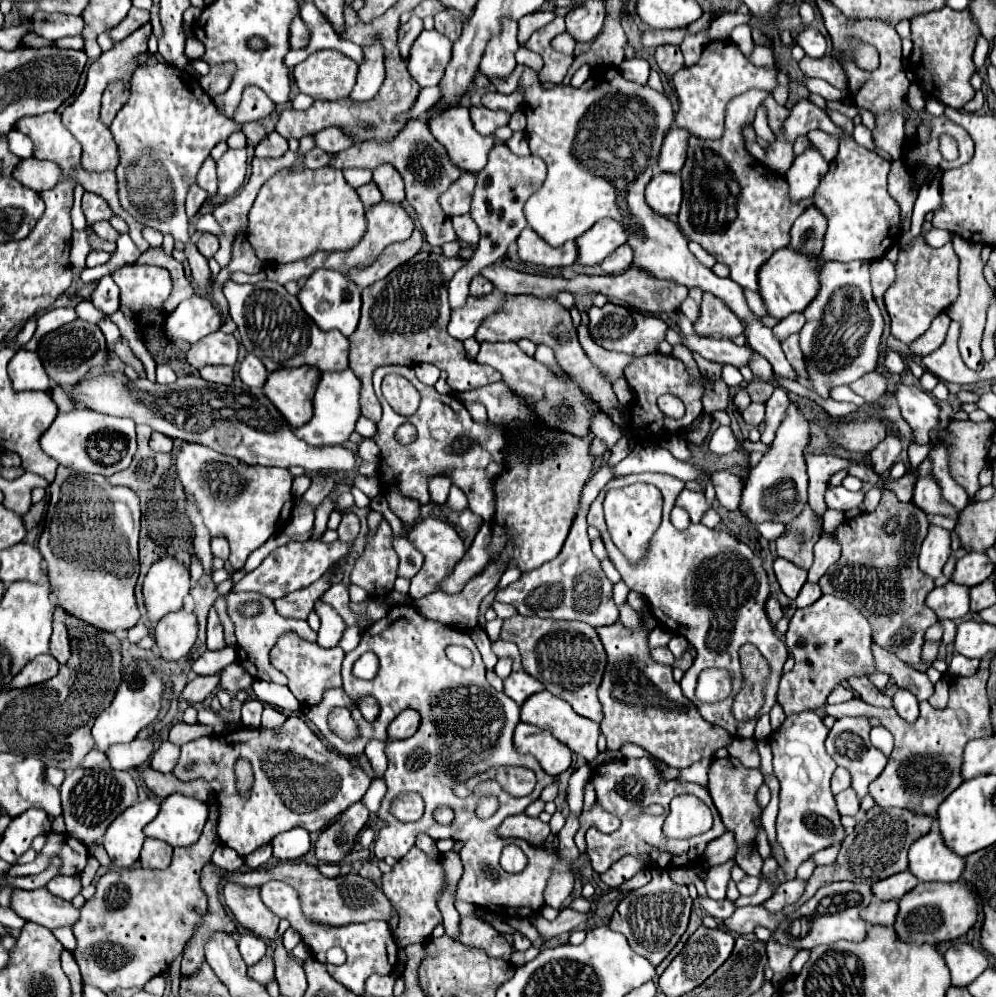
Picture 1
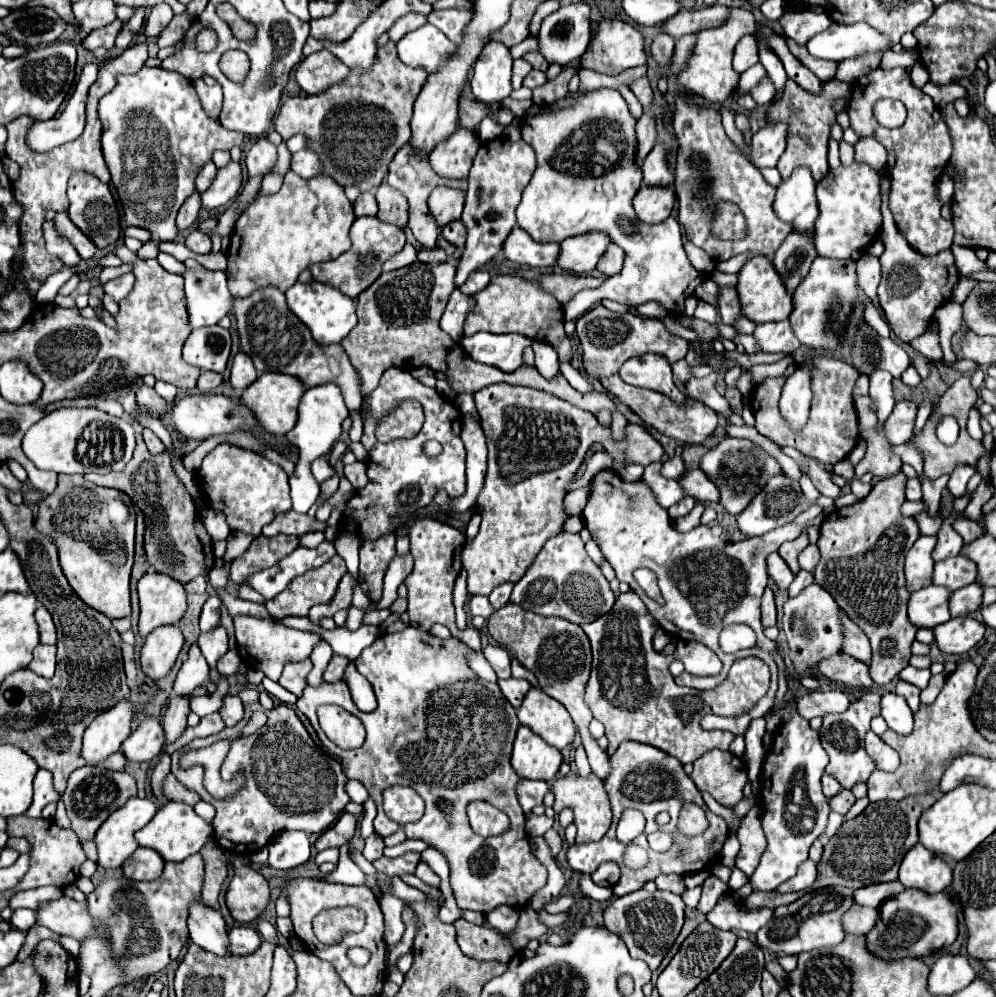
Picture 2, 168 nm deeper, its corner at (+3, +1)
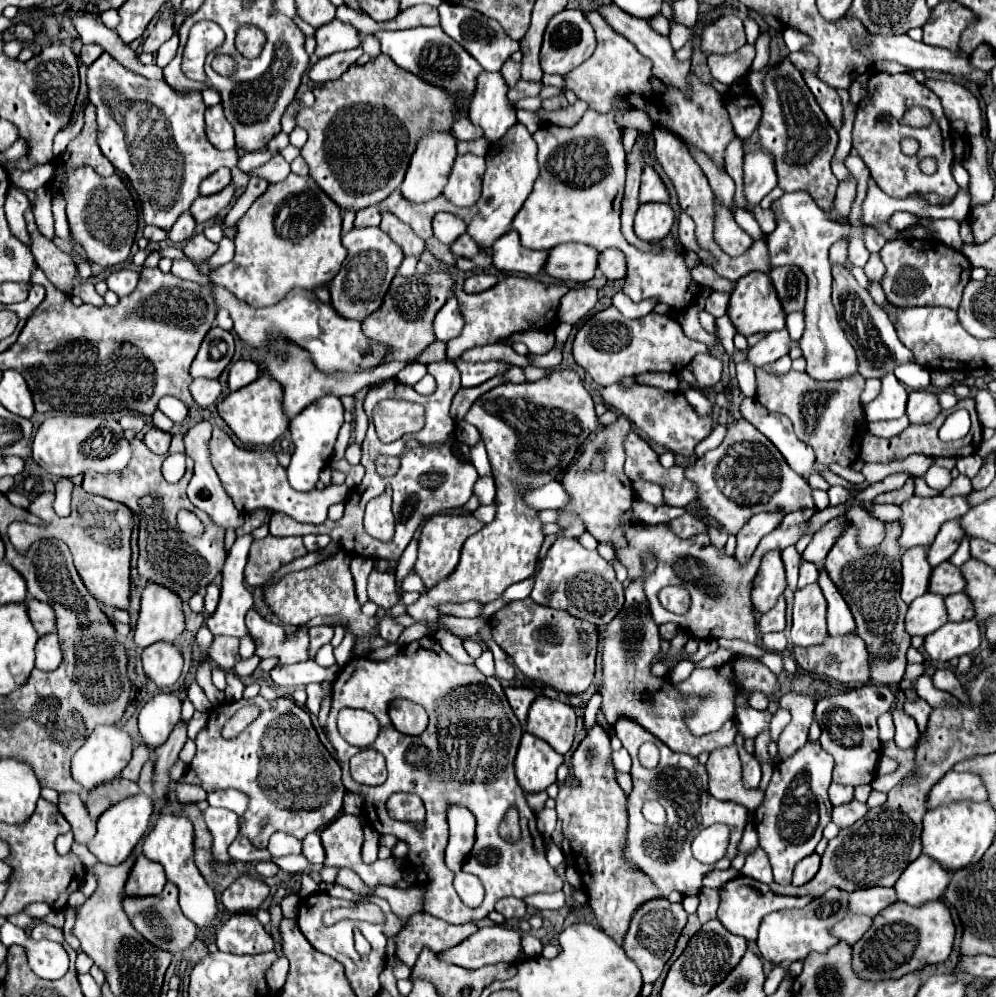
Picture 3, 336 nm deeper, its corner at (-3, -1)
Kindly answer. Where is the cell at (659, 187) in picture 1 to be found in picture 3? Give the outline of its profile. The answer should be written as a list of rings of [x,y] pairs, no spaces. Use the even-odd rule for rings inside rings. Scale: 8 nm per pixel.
[[[640,204],[636,218],[634,218],[634,232],[640,240],[646,242],[660,242],[664,236],[668,236],[670,228],[674,224],[674,210],[670,204]]]

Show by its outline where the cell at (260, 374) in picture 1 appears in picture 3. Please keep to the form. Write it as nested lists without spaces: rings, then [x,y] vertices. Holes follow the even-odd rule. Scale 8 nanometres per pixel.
[[[238,360],[230,366],[228,386],[230,386],[230,390],[240,390],[240,388],[248,386],[250,382],[254,382],[258,376],[260,376],[260,370],[252,360]]]

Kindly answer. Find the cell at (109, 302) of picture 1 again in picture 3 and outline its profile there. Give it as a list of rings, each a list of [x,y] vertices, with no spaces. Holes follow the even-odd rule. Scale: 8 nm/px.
[[[122,268],[122,270],[114,270],[108,278],[106,284],[112,292],[116,292],[118,296],[128,296],[136,284],[138,284],[138,270],[130,270],[130,268]]]

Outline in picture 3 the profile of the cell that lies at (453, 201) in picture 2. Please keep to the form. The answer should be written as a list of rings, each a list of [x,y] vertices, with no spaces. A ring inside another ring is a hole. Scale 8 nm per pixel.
[[[440,212],[432,220],[432,230],[434,230],[434,238],[438,238],[442,244],[450,246],[454,240],[458,240],[466,232],[466,226],[464,226],[464,222],[460,222],[460,218]]]

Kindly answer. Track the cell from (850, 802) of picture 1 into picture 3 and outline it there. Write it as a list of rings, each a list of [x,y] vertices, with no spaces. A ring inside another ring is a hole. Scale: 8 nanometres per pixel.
[[[852,800],[852,802],[848,802],[848,804],[844,804],[844,806],[836,806],[836,808],[832,810],[832,822],[838,824],[840,828],[848,828],[848,826],[852,826],[858,818],[862,818],[866,812],[868,812],[868,806],[866,806],[866,804],[858,802],[858,800]]]

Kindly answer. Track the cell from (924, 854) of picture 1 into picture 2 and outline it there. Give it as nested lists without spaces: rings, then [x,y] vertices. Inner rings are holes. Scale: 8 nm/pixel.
[[[916,844],[900,864],[900,878],[906,888],[924,892],[942,892],[952,882],[952,866],[940,856],[934,856],[924,844]]]

